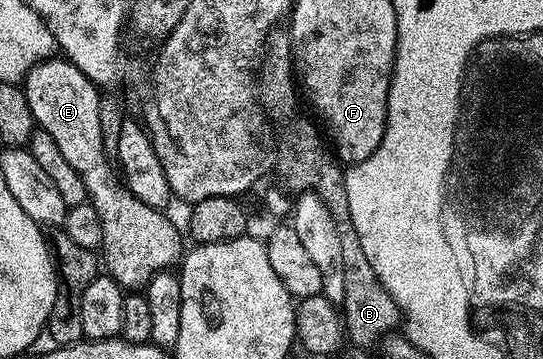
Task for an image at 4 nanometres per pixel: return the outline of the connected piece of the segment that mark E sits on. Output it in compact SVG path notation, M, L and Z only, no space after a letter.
M54 55L31 67L23 88L27 103L31 103L31 115L39 128L55 139L67 163L79 171L79 179L83 179L89 192L87 199L95 211L99 211L99 219L103 219L103 243L99 253L104 268L105 265L109 268L106 269L108 276L115 278L126 291L140 290L156 273L168 270L172 266L169 264L182 256L181 237L162 210L147 207L147 203L135 199L131 191L118 182L114 166L107 155L103 155L103 130L99 128L103 97L97 94L100 93L98 86L64 56Z

